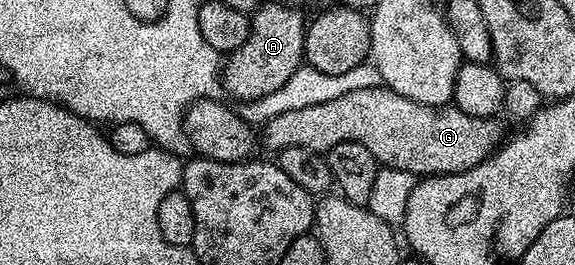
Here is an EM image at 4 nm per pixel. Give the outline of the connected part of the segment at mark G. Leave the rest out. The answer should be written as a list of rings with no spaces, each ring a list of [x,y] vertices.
[[[382,86],[353,89],[353,93],[345,93],[334,101],[281,113],[262,124],[261,139],[275,153],[289,146],[326,153],[333,149],[333,145],[353,141],[365,145],[365,149],[369,149],[384,167],[408,171],[416,177],[430,177],[461,173],[481,165],[481,161],[498,151],[504,142],[505,134],[499,122],[498,118],[469,117],[469,113],[461,113],[461,109],[454,105],[421,105]]]

